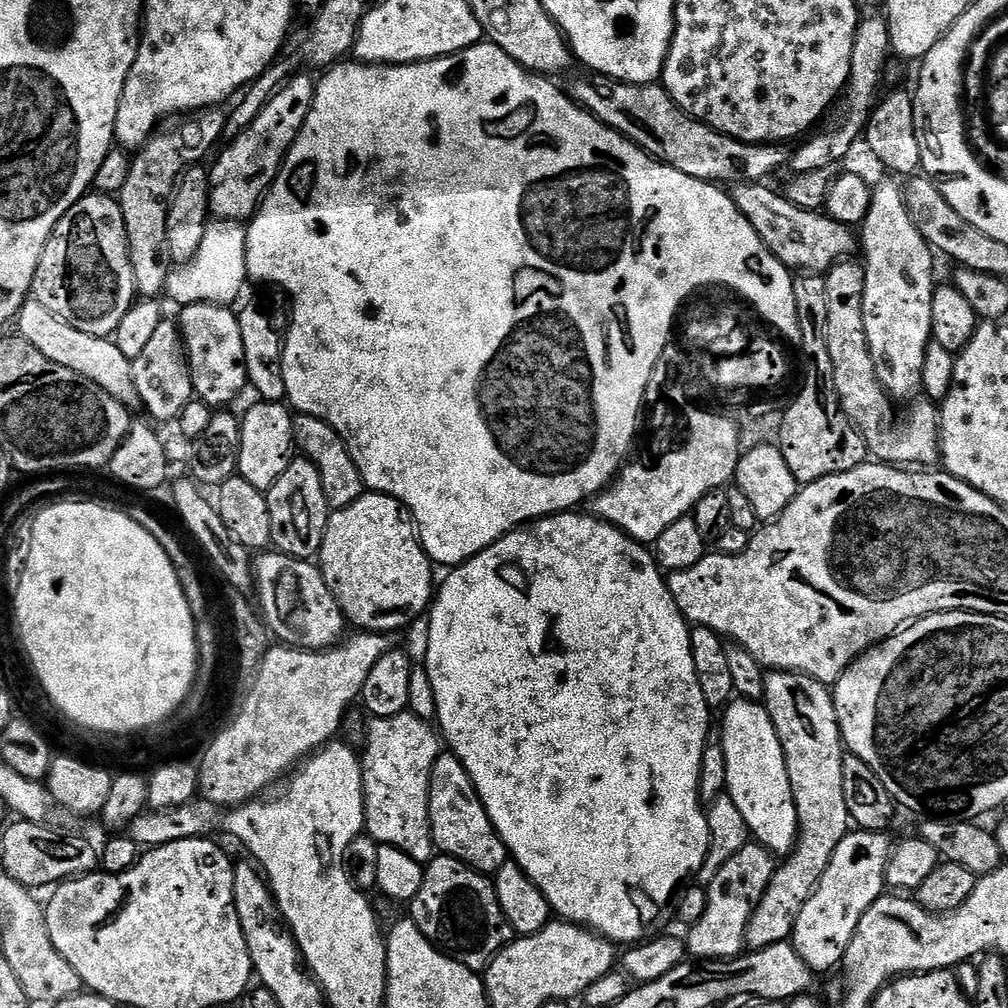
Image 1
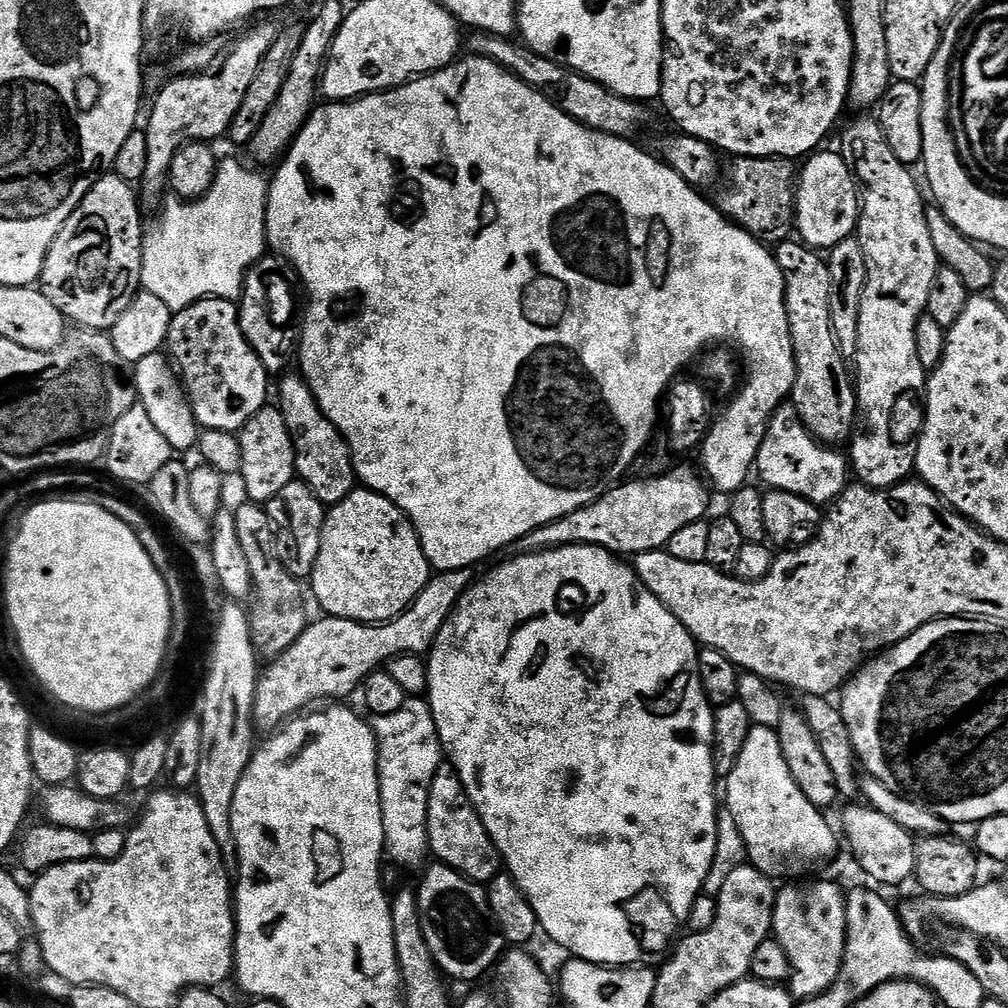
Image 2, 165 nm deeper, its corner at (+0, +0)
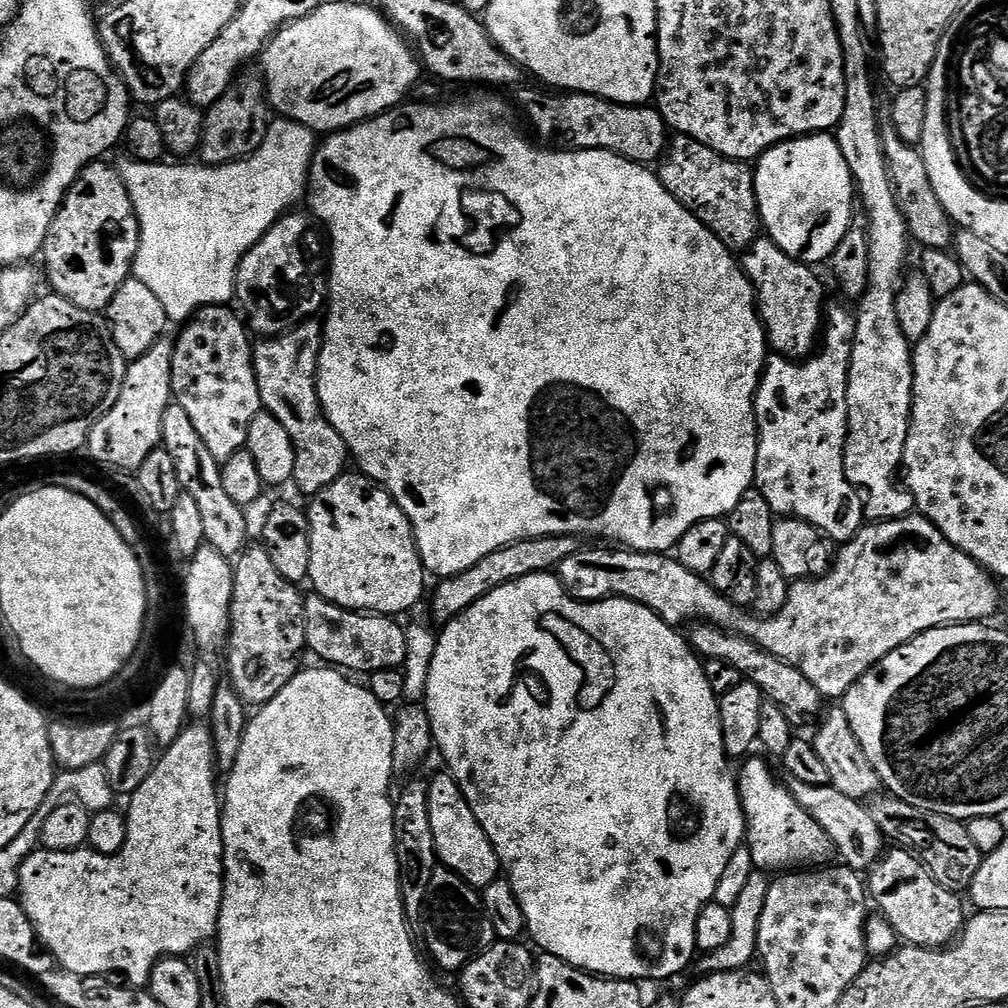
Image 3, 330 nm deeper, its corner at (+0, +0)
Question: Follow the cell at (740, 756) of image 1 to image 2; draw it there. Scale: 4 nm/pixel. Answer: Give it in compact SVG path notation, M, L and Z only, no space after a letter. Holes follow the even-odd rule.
M752 727L726 784L726 810L742 830L748 860L763 876L773 882L792 882L815 873L816 867L826 867L835 858L837 829L835 832L820 813L823 811L798 790L798 782L786 766L777 729Z

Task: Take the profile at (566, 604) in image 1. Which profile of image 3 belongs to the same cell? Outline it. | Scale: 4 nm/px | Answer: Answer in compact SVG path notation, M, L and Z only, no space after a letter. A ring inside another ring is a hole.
M539 572L530 574L526 578L518 578L514 582L506 582L506 586L498 586L498 590L490 590L486 598L474 602L462 614L458 614L453 620L439 629L436 638L436 649L434 650L434 662L430 662L430 678L426 682L426 694L422 701L422 707L428 713L429 726L432 728L432 739L435 747L440 748L444 755L447 771L451 772L466 802L470 802L470 810L474 810L474 818L482 822L482 830L486 830L486 838L494 846L494 850L500 859L500 867L503 875L510 882L514 894L518 898L518 906L522 906L524 915L524 927L527 935L532 935L531 943L535 945L541 953L562 958L575 968L581 968L583 972L591 972L594 976L602 976L614 980L630 980L633 982L645 982L644 980L668 980L671 976L676 976L688 963L692 956L697 955L696 939L694 938L694 922L698 922L698 914L702 906L713 903L718 878L722 878L722 873L734 858L734 854L745 843L746 840L746 821L744 818L744 807L740 801L740 789L737 777L734 772L728 769L730 758L724 749L722 742L722 722L720 721L720 701L710 690L710 682L706 682L704 665L701 657L692 651L691 643L679 636L677 629L671 624L667 624L661 616L654 614L645 604L639 604L633 600L624 600L620 596L610 596L607 600L594 600L585 602L571 596L562 586L560 577L552 572Z

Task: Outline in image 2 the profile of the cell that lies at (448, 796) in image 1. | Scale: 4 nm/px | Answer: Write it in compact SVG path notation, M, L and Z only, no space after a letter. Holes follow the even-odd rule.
M444 762L430 782L428 804L428 847L441 864L449 864L466 879L484 886L502 870L500 851L494 846L478 810L464 792L462 778L453 764Z

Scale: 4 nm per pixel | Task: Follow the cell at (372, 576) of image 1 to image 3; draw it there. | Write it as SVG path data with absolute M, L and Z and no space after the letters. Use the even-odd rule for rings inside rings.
M345 474L339 476L326 490L322 490L317 496L311 497L307 505L308 525L310 526L310 574L308 580L313 584L315 595L336 604L339 608L348 608L352 612L379 612L382 616L399 617L399 612L408 612L424 596L424 563L420 561L420 552L416 549L416 535L412 533L412 523L406 518L406 514L396 505L395 498L389 494L383 486L375 484L363 474Z

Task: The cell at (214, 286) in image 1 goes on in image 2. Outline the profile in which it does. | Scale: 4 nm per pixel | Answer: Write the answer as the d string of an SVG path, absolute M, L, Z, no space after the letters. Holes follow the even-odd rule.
M236 160L219 161L214 186L201 200L172 198L159 209L156 225L151 225L144 238L140 283L143 291L162 298L173 314L197 304L200 300L239 301L244 291L244 278L249 268L266 252L264 219L268 209L269 181L260 172Z

